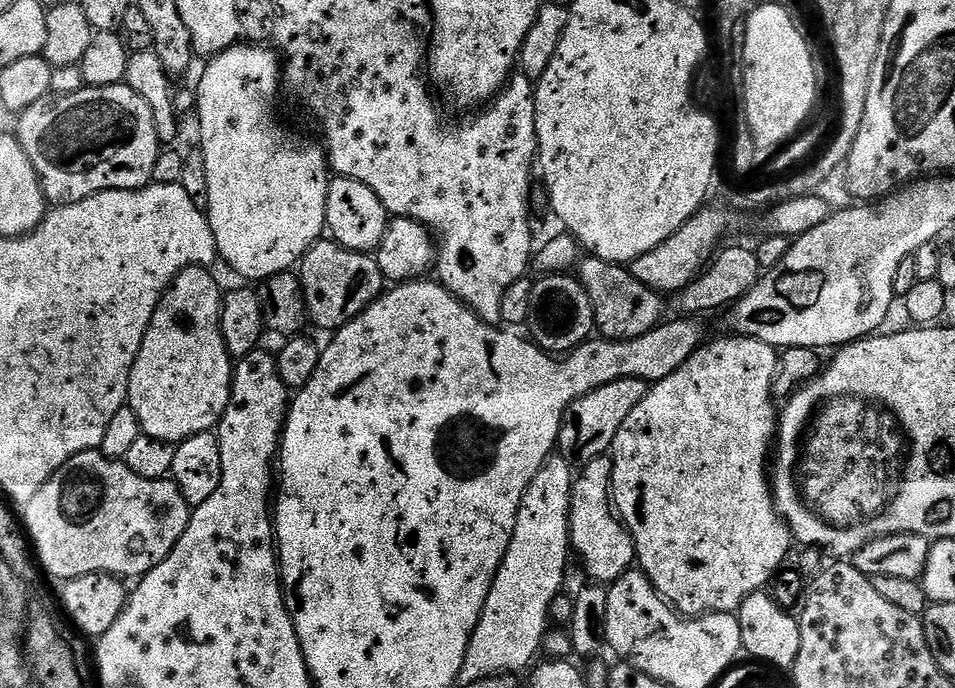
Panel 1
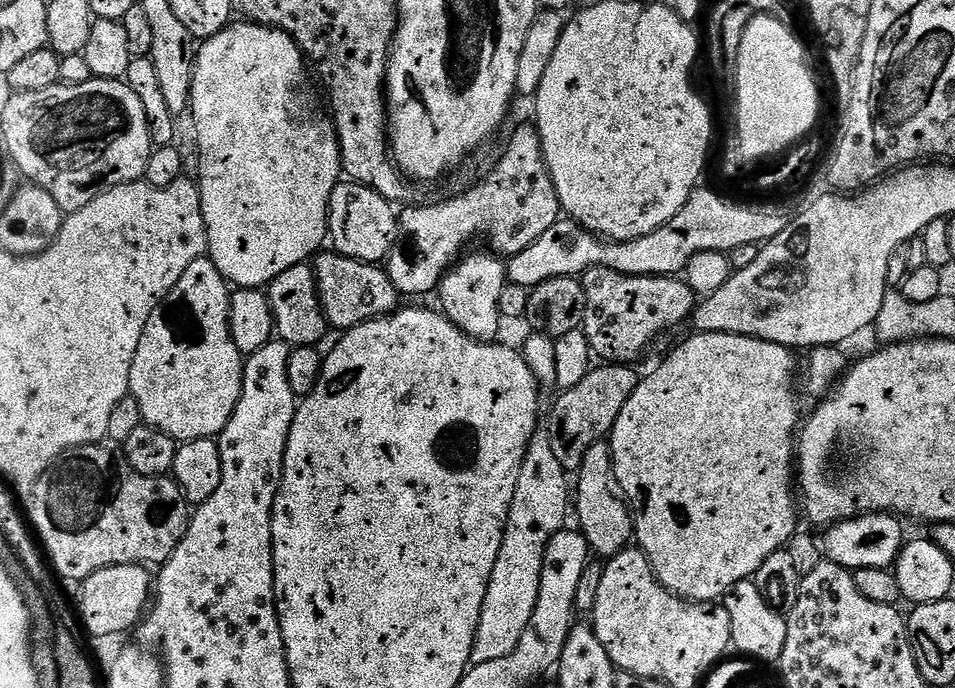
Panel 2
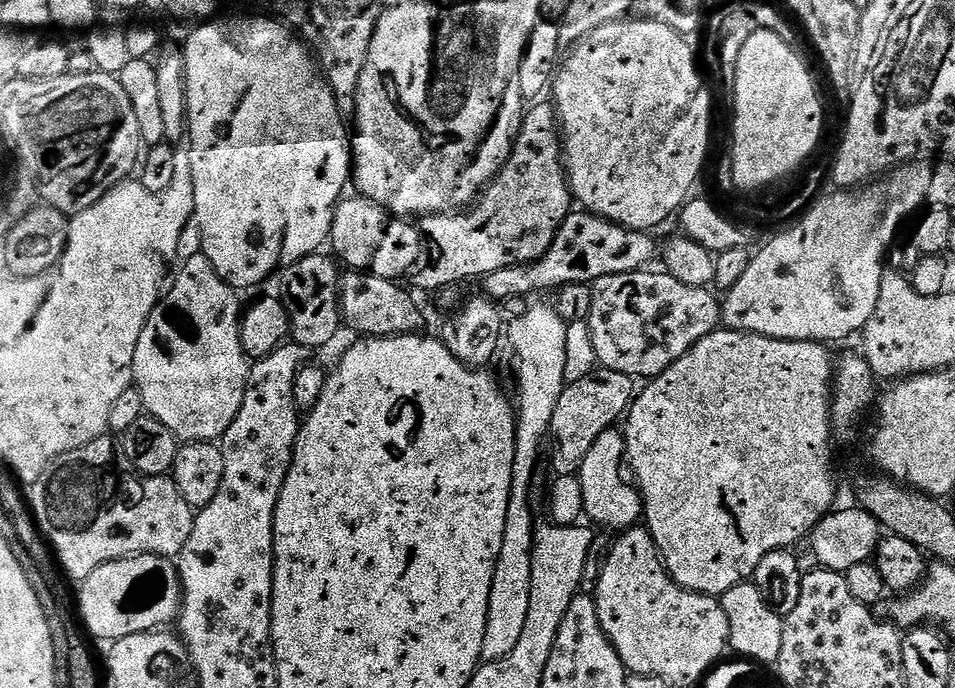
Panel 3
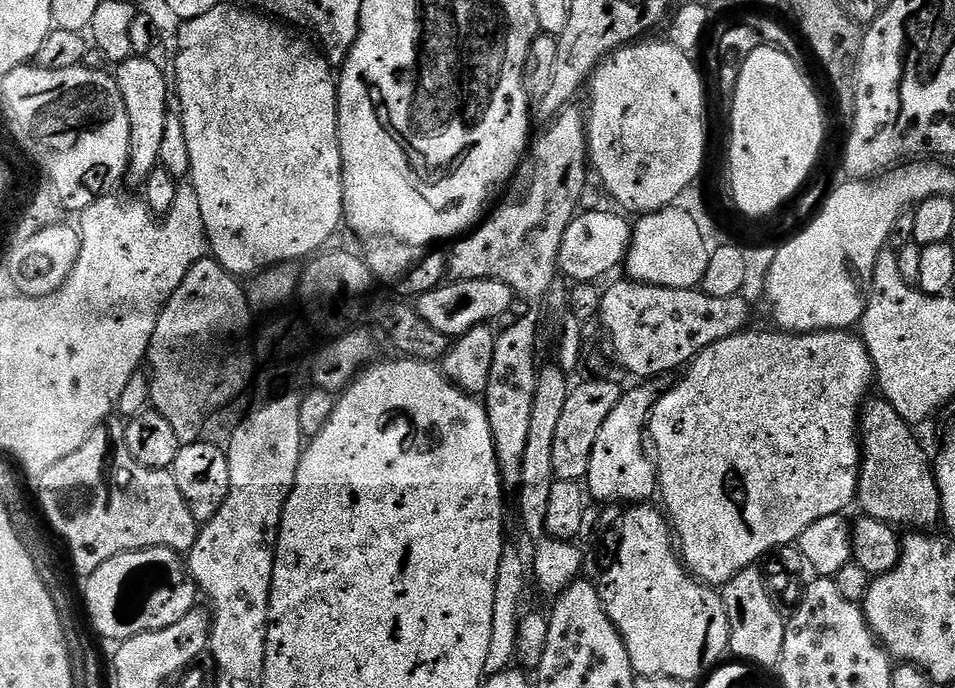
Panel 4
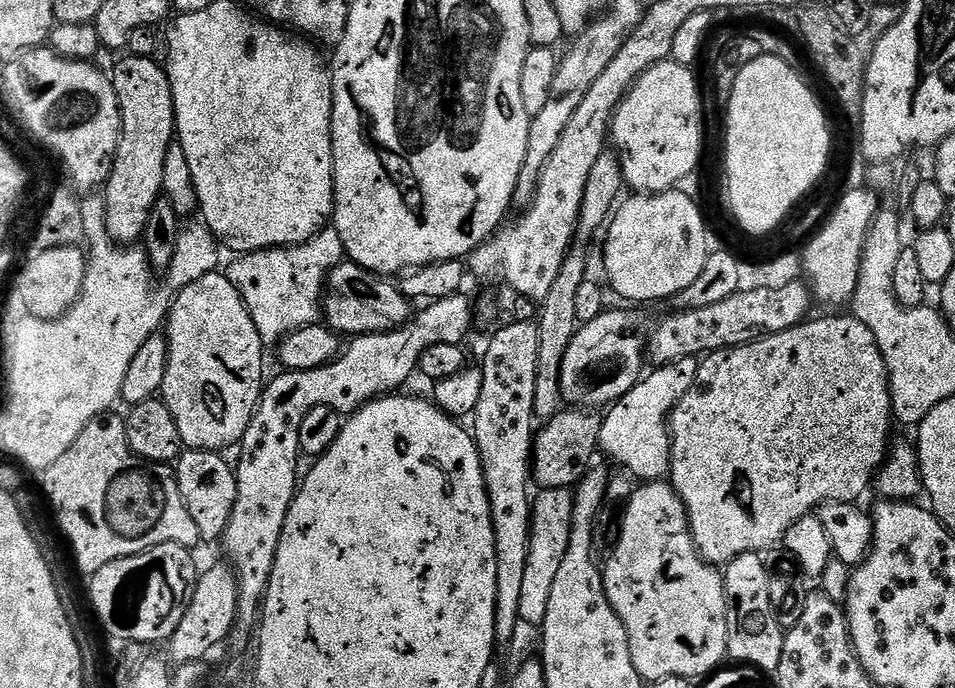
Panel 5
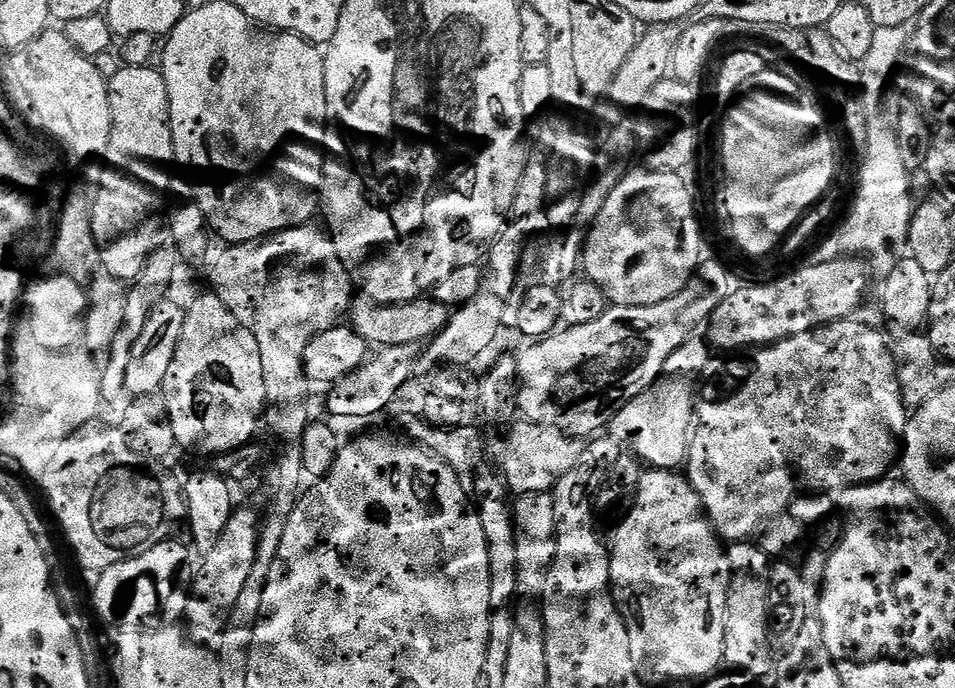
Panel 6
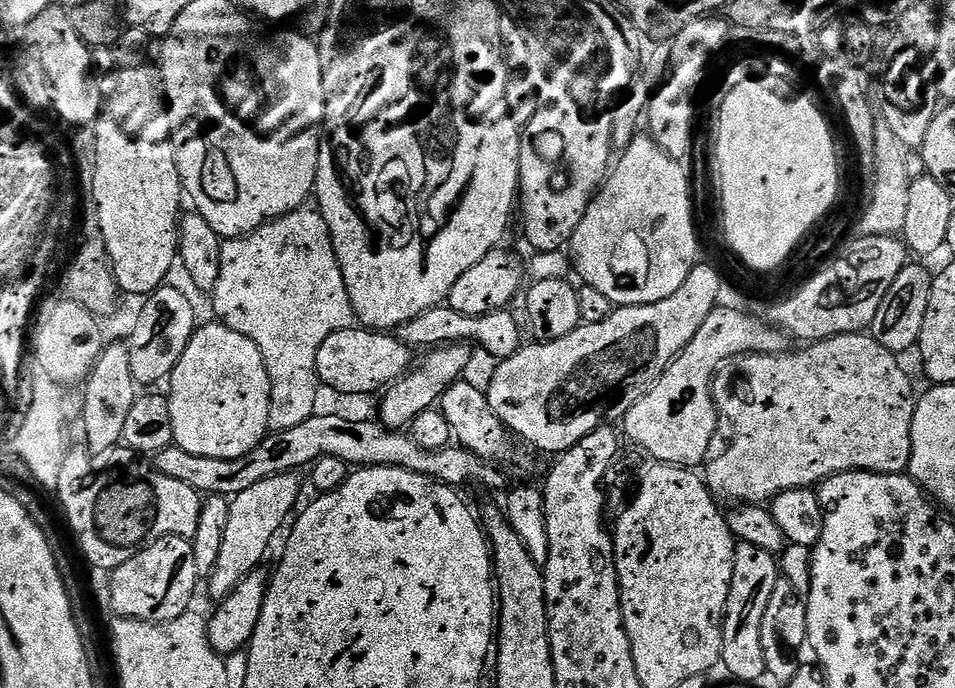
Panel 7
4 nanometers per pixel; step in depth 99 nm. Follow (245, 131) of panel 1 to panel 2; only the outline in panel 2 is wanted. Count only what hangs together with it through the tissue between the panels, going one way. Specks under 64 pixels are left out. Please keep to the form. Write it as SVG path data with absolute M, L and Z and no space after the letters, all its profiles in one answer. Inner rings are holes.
M229 23L227 28L222 29L218 34L214 34L209 40L203 41L199 45L196 53L196 73L192 83L192 102L190 105L192 121L190 124L195 129L194 139L200 151L198 187L202 202L202 214L206 222L206 234L208 235L206 256L212 260L214 266L217 267L229 285L236 288L263 289L271 284L274 278L278 278L278 274L282 274L282 270L290 270L290 266L298 266L311 261L325 247L328 240L330 194L334 194L337 184L341 183L342 180L340 143L336 137L336 125L322 103L321 93L319 91L316 93L312 89L311 82L308 81L310 68L306 63L304 53L296 45L296 39L280 28L270 28L266 24L236 23Z

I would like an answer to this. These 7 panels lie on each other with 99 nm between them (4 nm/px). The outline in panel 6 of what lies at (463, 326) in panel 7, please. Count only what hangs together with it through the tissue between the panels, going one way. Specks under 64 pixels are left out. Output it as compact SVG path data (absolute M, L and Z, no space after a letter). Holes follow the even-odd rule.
M360 294L352 301L350 327L369 346L375 346L377 349L410 344L423 345L443 331L448 324L449 317L449 305L438 302L434 298L411 300L405 304L379 304L371 300L369 296Z

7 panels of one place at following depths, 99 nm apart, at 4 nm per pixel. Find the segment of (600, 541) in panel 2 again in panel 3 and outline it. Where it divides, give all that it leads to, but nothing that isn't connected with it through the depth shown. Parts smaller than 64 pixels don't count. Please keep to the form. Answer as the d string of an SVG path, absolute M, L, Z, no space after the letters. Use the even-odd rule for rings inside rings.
M610 427L596 437L578 473L585 502L584 516L588 520L592 519L591 523L597 529L613 528L616 534L637 527L644 515L644 500L640 497L640 489L632 482L624 484L620 477L620 463L623 465L625 460L624 437L615 427Z

